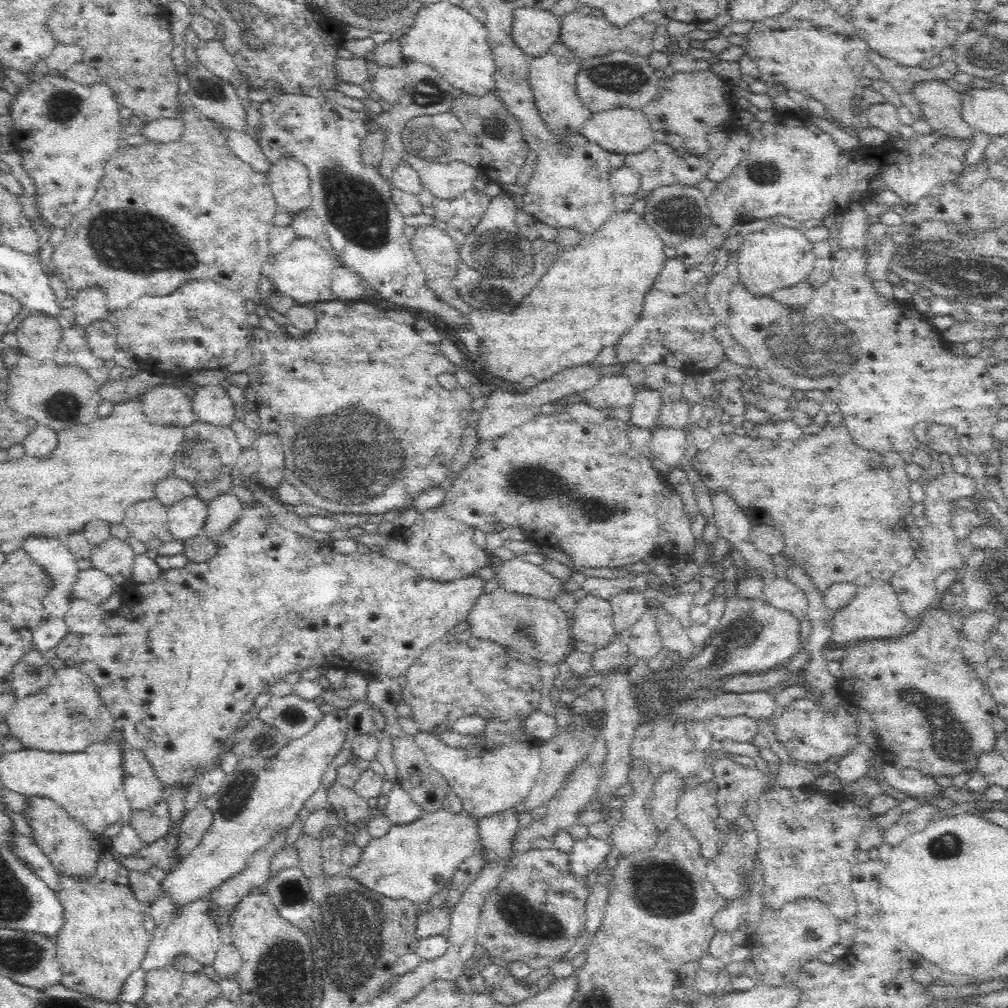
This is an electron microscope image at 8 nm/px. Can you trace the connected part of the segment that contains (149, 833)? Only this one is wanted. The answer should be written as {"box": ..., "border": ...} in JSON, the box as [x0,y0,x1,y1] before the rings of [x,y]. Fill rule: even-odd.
{"box":[130,801,174,846],"border":[[[167,801],[158,803],[147,811],[140,811],[130,818],[130,824],[137,830],[145,846],[164,838],[174,827]]]}

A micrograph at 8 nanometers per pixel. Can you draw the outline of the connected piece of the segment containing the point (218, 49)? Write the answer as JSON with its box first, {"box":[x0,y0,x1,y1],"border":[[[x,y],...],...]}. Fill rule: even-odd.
{"box":[197,38,237,84],"border":[[[200,38],[197,44],[197,56],[199,63],[214,71],[214,74],[229,84],[235,84],[237,65],[233,62],[233,57],[225,50],[223,41]]]}

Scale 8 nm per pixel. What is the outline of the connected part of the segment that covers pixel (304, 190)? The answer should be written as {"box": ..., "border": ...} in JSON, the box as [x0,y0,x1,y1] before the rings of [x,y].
{"box":[266,157,311,215],"border":[[[283,157],[266,170],[271,180],[271,189],[277,209],[290,215],[311,208],[311,189],[308,171],[304,165],[288,157]]]}

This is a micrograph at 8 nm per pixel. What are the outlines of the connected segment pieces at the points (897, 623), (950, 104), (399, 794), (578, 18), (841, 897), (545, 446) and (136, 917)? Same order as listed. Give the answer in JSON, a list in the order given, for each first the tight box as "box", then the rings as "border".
[{"box":[831,578,914,648],"border":[[[878,578],[873,584],[861,586],[854,600],[847,607],[837,610],[833,618],[831,646],[842,648],[862,639],[889,639],[906,634],[914,616],[905,613],[892,583]]]},{"box":[916,80,975,141],"border":[[[940,80],[922,81],[916,88],[921,103],[920,115],[928,121],[932,131],[956,141],[970,140],[975,127],[963,119],[962,94]]]},{"box":[384,784,423,825],"border":[[[400,784],[388,786],[387,792],[384,814],[393,825],[412,822],[423,813]]]},{"box":[560,10,656,60],"border":[[[575,10],[560,19],[562,24],[560,42],[568,45],[576,57],[584,60],[608,55],[618,50],[630,51],[640,57],[650,57],[653,52],[653,38],[656,36],[656,24],[647,18],[636,19],[624,28],[614,26],[604,16],[594,12]]]},{"box":[753,782,871,921],"border":[[[810,782],[799,788],[768,788],[759,796],[758,812],[753,826],[759,836],[759,859],[763,870],[764,909],[774,916],[784,910],[786,902],[798,898],[818,898],[840,921],[849,921],[857,914],[855,895],[851,890],[852,868],[858,863],[856,840],[864,826],[864,820],[871,814],[869,809],[862,809],[848,800],[841,790],[830,793],[822,792]]]},{"box":[438,412,697,568],"border":[[[566,412],[558,414],[536,414],[531,420],[525,421],[521,426],[512,428],[505,436],[496,438],[493,443],[477,446],[471,460],[461,471],[459,477],[444,490],[444,500],[438,504],[438,508],[444,511],[446,517],[463,522],[477,528],[486,534],[500,534],[502,530],[511,526],[518,526],[527,540],[543,541],[550,546],[564,551],[573,563],[584,567],[592,568],[614,568],[630,566],[636,562],[649,560],[653,557],[654,551],[666,544],[673,544],[676,557],[684,554],[691,554],[697,540],[690,531],[690,521],[682,517],[682,499],[676,489],[666,484],[668,477],[661,474],[642,452],[634,449],[628,437],[631,428],[628,422],[619,419],[602,420],[598,423],[578,424]]]},{"box":[55,848,152,1001],"border":[[[112,848],[102,849],[102,852],[98,854],[96,866],[92,870],[93,872],[88,875],[59,874],[57,896],[64,908],[64,921],[62,929],[58,930],[55,938],[57,958],[62,969],[61,983],[100,1000],[118,1001],[118,994],[124,980],[142,965],[152,932],[144,928],[146,908],[130,889],[131,869],[115,857]]]}]

